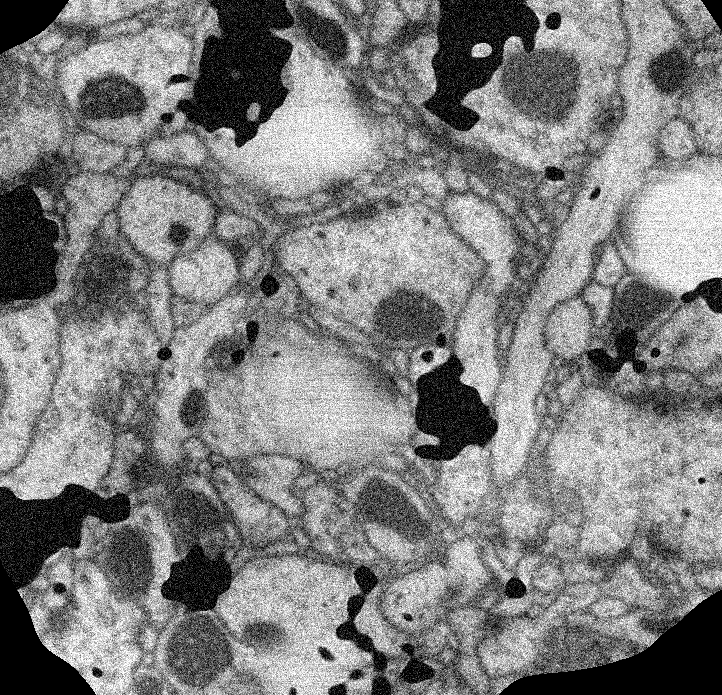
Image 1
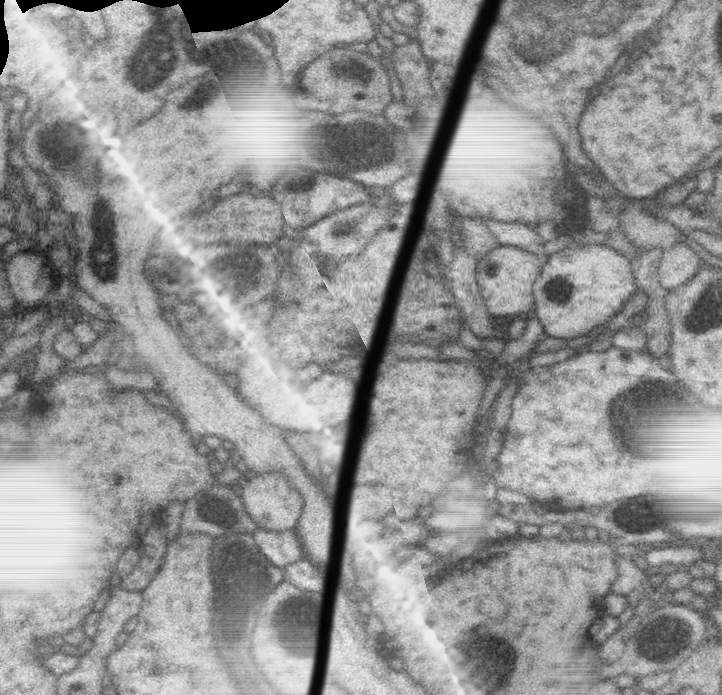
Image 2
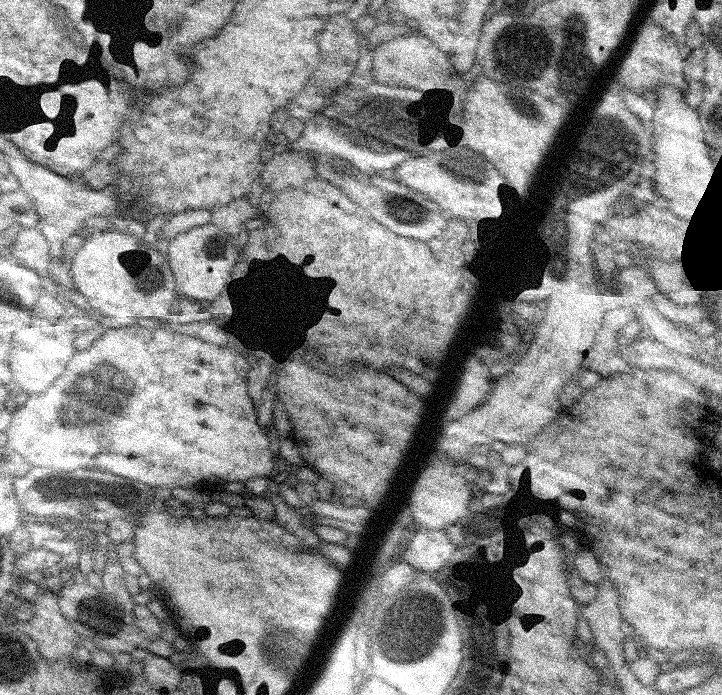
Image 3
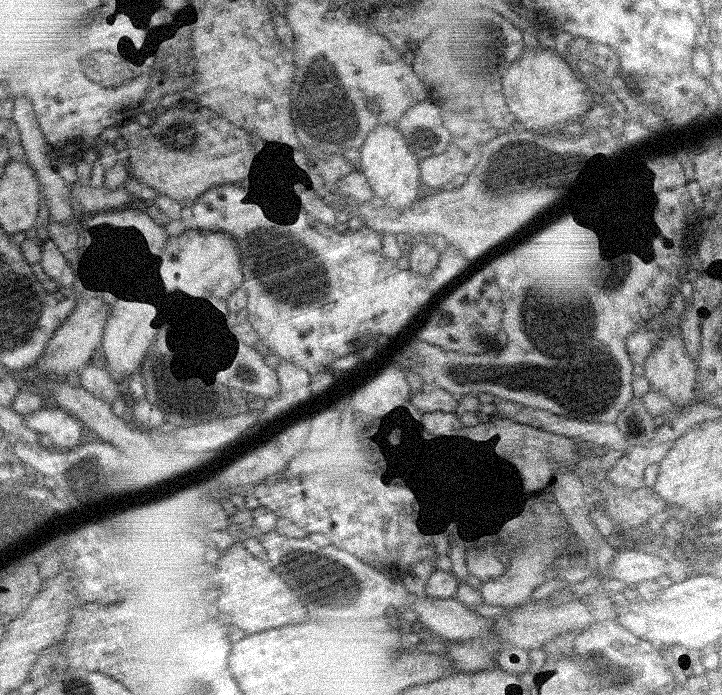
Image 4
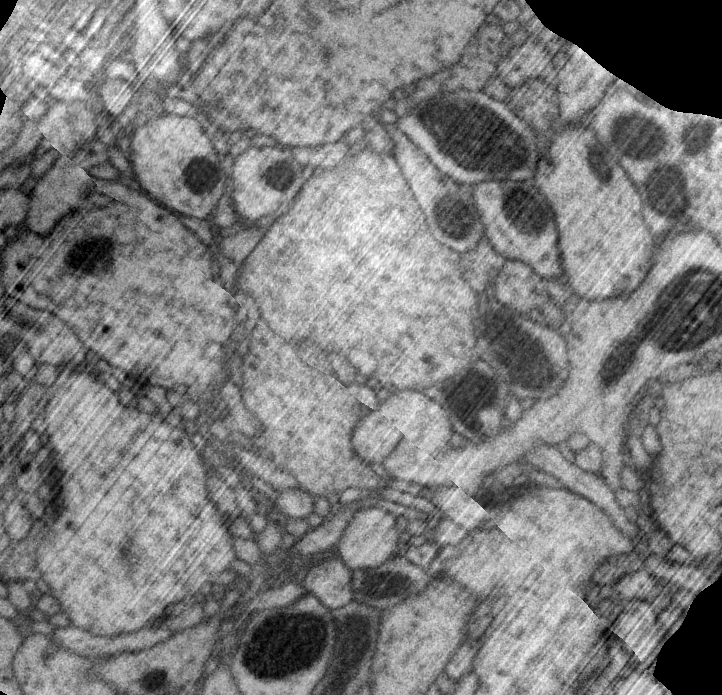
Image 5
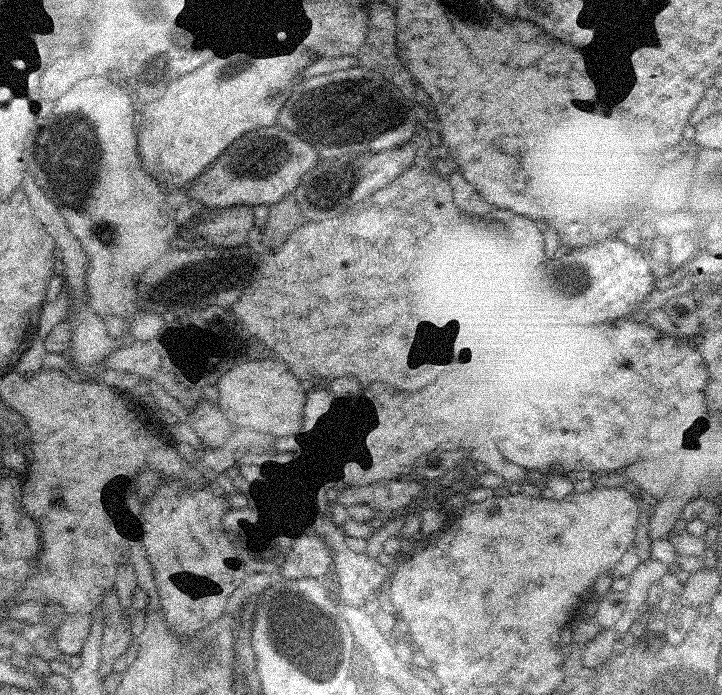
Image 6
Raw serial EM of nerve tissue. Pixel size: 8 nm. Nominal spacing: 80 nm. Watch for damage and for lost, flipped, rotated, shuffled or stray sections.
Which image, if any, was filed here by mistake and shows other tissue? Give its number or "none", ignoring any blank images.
4

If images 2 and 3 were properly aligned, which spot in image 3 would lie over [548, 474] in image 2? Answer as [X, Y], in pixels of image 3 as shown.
[209, 458]

